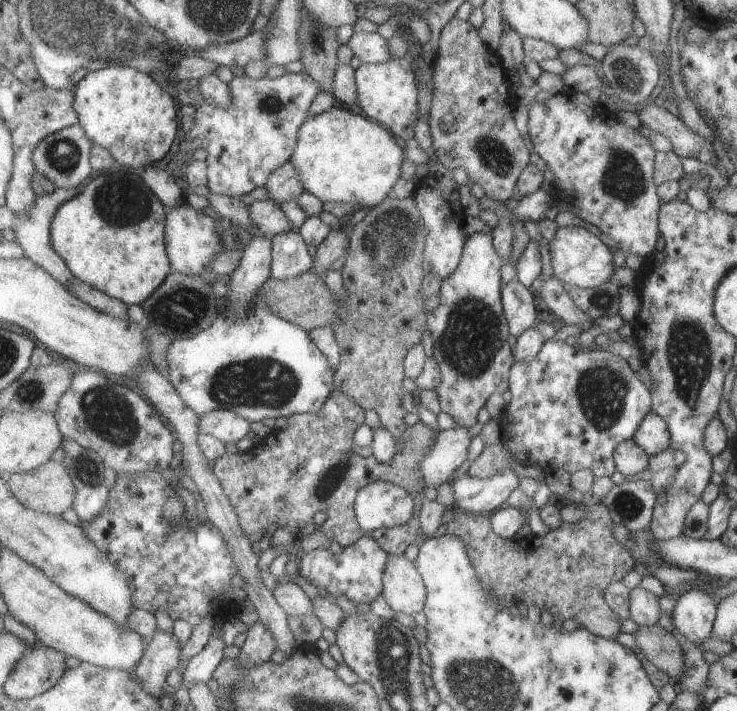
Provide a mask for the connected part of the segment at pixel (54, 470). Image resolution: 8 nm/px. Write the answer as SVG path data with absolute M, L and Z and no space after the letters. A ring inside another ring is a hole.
M52 460L41 467L35 468L34 471L9 475L6 484L28 509L35 509L52 515L60 515L65 510L73 508L78 494L74 480L66 466L62 462Z

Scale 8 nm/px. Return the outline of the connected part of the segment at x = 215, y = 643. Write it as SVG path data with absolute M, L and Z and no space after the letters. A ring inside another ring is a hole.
M219 636L210 637L205 647L188 659L183 675L183 688L188 688L194 682L207 683L214 678L215 670L226 658L226 646Z

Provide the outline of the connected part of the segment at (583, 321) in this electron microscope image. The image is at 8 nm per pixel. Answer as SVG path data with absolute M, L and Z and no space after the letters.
M553 275L543 281L537 280L535 286L539 290L539 296L545 306L562 324L581 326L583 331L590 328L591 318L575 306L575 302L565 291L564 285Z

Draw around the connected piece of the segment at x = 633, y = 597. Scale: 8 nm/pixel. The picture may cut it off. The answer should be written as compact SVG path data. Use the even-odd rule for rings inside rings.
M643 588L629 589L629 618L639 627L653 626L660 619L658 598Z

